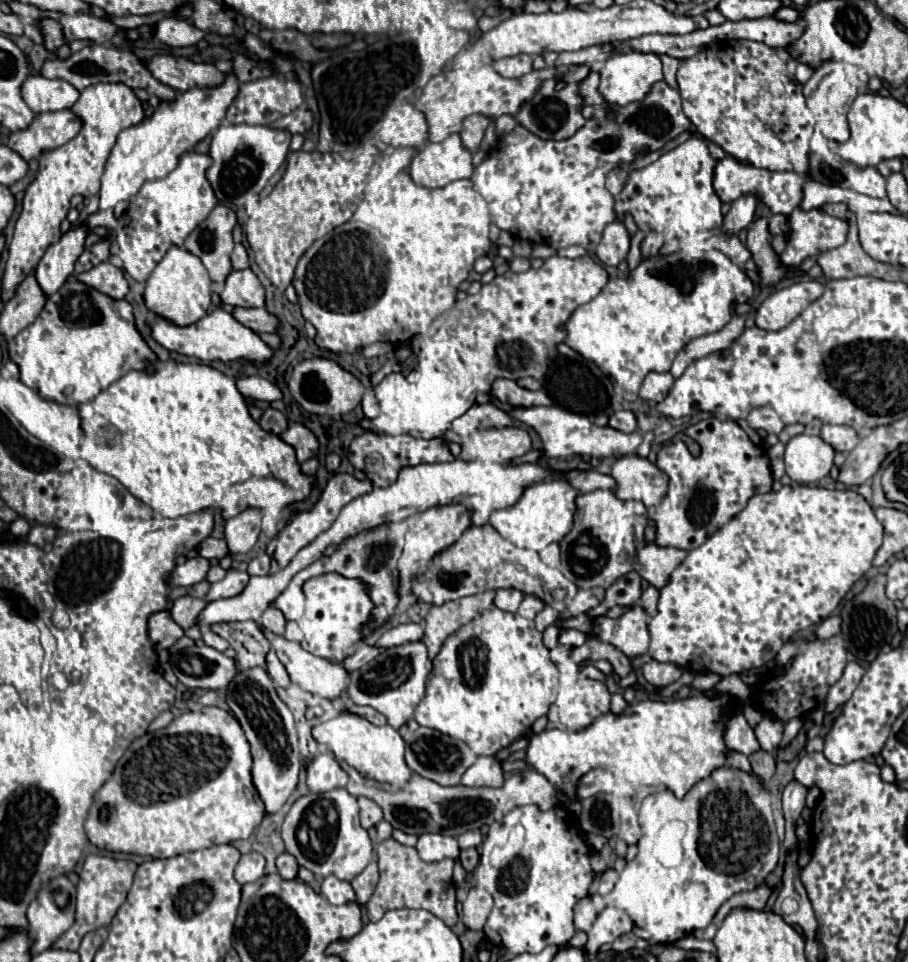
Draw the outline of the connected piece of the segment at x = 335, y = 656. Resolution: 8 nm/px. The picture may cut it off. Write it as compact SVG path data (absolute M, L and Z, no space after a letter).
M326 573L306 581L304 593L306 611L304 617L298 621L300 629L304 631L304 641L300 645L312 655L330 659L334 663L342 663L344 657L348 657L352 649L360 643L360 625L370 619L372 601L366 593L366 585L358 579L346 579L336 573Z

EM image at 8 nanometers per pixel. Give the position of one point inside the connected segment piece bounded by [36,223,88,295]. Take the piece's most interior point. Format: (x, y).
(57, 265)

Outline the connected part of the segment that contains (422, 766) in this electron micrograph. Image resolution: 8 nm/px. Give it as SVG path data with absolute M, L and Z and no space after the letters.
M418 727L412 739L406 743L406 765L412 769L412 773L418 773L438 785L458 785L464 771L474 761L476 761L476 755L470 751L470 747L464 741L456 741L436 729Z

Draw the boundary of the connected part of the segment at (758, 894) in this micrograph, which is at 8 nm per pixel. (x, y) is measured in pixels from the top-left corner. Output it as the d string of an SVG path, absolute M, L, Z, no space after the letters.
M760 883L756 889L752 889L752 891L742 891L742 893L736 893L736 895L732 895L722 907L720 907L720 911L716 913L716 919L714 919L714 923L720 923L734 907L750 907L750 909L764 909L766 907L766 901L768 901L768 897L770 897L770 893L772 893L772 889L766 885L766 883Z

